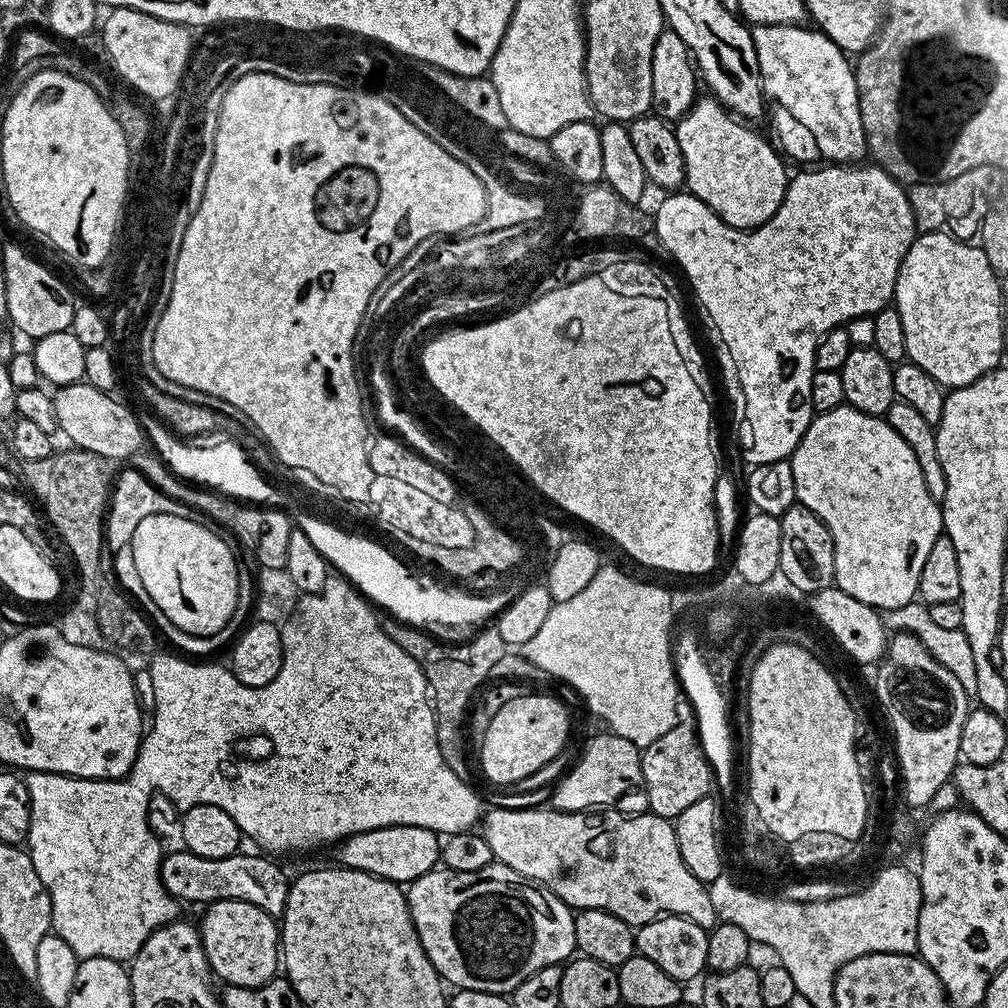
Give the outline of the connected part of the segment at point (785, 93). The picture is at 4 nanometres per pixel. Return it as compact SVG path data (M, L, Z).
M758 24L752 28L755 54L758 58L760 80L766 80L768 92L784 100L816 139L821 157L829 163L857 164L868 154L865 127L862 126L860 99L857 92L855 69L847 53L819 29L797 24Z

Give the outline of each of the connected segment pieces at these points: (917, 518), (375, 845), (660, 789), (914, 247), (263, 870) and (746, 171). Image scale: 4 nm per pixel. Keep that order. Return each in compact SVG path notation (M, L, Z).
M845 402L841 408L813 415L812 425L806 430L802 442L796 447L790 459L794 470L797 501L810 509L828 527L832 535L834 570L836 571L835 587L850 594L850 598L858 598L858 602L866 602L877 610L906 606L907 603L915 601L918 596L918 578L922 578L922 565L930 555L930 549L934 547L934 542L944 531L944 519L940 513L941 505L930 494L930 490L926 490L926 478L922 478L922 466L918 466L918 458L914 458L914 450L910 450L910 446L906 446L902 434L898 434L898 430L894 430L888 425L887 419L866 414Z
M392 826L348 836L333 852L337 858L335 861L341 867L362 870L363 873L404 886L435 869L441 861L441 847L439 835L425 827Z
M677 719L676 724L670 726L670 730L666 730L666 734L662 734L662 738L657 738L656 741L650 742L650 746L642 749L640 765L642 766L642 778L644 779L646 798L648 799L648 811L654 813L655 816L675 821L676 816L682 814L682 810L687 810L689 806L694 806L694 802L698 802L698 798L707 796L713 791L713 768L709 764L706 754L703 752L695 719Z
M951 231L920 232L902 258L894 306L906 333L907 359L922 366L945 390L961 388L1001 363L1004 312L1000 309L1001 277L990 266L983 247L955 240Z
M187 850L179 851L170 853L165 860L163 857L158 864L160 881L178 902L189 900L192 904L207 906L216 900L241 900L258 906L258 910L274 918L283 917L290 880L289 877L284 877L283 870L272 861L275 859L264 854L202 858Z
M697 99L691 110L674 124L678 146L682 146L682 158L686 158L687 191L706 202L706 206L710 206L710 210L714 210L714 214L721 216L730 227L741 230L761 228L784 201L790 179L790 171L784 165L785 157L771 139L768 141L762 133L755 132L752 129L755 127L737 118L719 100L707 99Z

